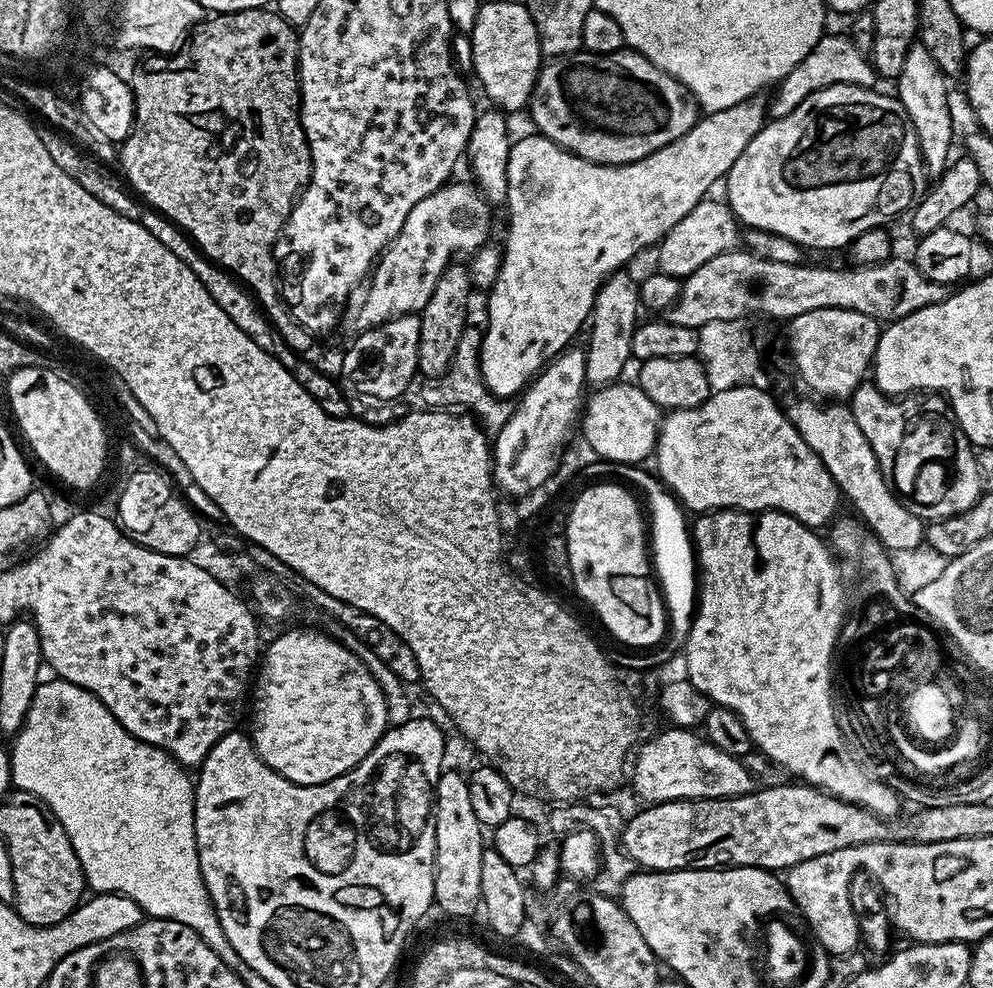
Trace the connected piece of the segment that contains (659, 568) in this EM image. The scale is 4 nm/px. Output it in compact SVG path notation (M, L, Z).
M655 475L646 476L642 480L642 488L648 495L646 512L650 517L650 556L654 561L654 576L663 595L667 615L681 630L687 629L690 617L694 612L694 601L698 596L698 564L694 559L694 544L690 539L690 528L684 525L685 509L678 503L677 497Z

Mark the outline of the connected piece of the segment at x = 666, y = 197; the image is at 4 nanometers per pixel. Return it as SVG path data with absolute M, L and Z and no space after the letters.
M757 94L750 97L749 100L743 100L734 106L730 106L726 110L718 110L717 112L701 115L691 130L686 134L682 134L682 138L670 142L670 146L662 146L662 150L658 150L638 162L630 162L629 164L595 164L589 160L582 159L580 156L576 156L572 152L567 152L564 148L559 148L554 142L550 142L539 134L524 136L520 141L517 139L511 145L508 165L506 166L506 178L508 179L506 199L506 206L508 206L508 237L505 238L504 242L502 241L503 260L500 273L491 291L486 296L488 298L488 325L484 324L482 328L480 368L481 376L488 391L495 396L503 398L512 398L517 394L523 393L536 373L549 360L553 360L561 352L565 351L575 341L572 339L579 334L580 327L582 327L582 332L585 325L589 323L596 292L604 285L605 280L612 273L621 271L625 267L624 263L627 260L634 259L643 248L648 248L651 244L651 248L659 245L667 232L672 227L677 226L678 222L686 214L690 213L690 210L694 209L694 206L698 206L700 200L705 199L711 193L708 191L719 180L721 183L727 177L729 170L734 166L734 162L738 162L738 154L742 154L742 150L746 150L746 146L750 146L750 142L762 131L765 123L766 100L763 95Z

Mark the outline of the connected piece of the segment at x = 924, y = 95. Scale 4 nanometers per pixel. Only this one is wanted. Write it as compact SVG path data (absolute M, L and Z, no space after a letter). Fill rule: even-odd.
M915 43L906 54L906 62L902 62L902 74L894 81L894 92L902 102L910 122L914 126L914 134L918 138L920 153L924 159L927 175L939 178L948 167L952 152L952 108L948 105L949 81L944 71L930 58L926 46Z

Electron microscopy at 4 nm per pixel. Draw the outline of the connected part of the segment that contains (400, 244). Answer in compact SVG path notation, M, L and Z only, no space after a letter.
M449 182L434 194L422 198L422 202L410 210L400 233L376 261L363 289L364 301L352 313L347 313L348 328L352 334L376 328L396 316L419 314L426 302L430 302L430 294L434 294L438 278L453 263L455 256L452 255L455 252L476 253L486 243L484 227L492 216L488 207L489 201L472 182Z

